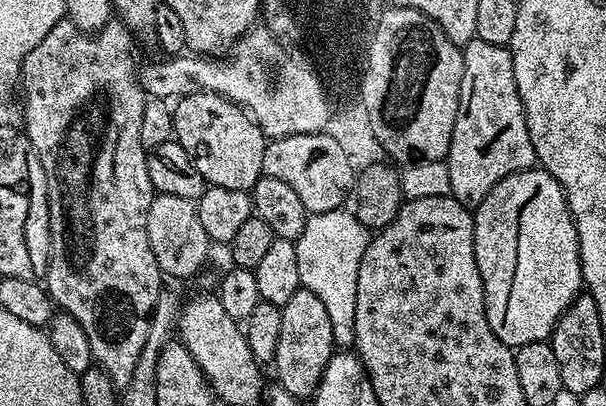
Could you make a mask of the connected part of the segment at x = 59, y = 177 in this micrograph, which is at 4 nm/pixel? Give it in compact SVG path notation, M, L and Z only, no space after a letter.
M64 18L29 50L21 69L21 88L23 84L23 124L33 150L39 155L41 170L45 170L45 190L47 191L47 209L49 210L49 234L51 249L47 259L47 275L45 287L51 296L51 303L56 309L67 312L85 330L85 338L89 338L89 350L93 350L93 361L113 381L116 389L129 386L129 377L137 366L137 358L141 358L141 350L145 350L145 338L151 325L151 311L159 300L159 293L164 291L165 277L157 266L157 258L153 258L153 250L149 246L147 233L147 215L151 199L157 195L153 182L149 182L149 166L147 165L148 149L141 146L141 113L145 110L145 102L149 99L139 85L137 63L135 64L136 37L123 25L122 20L112 18L100 32L83 32L72 20Z

